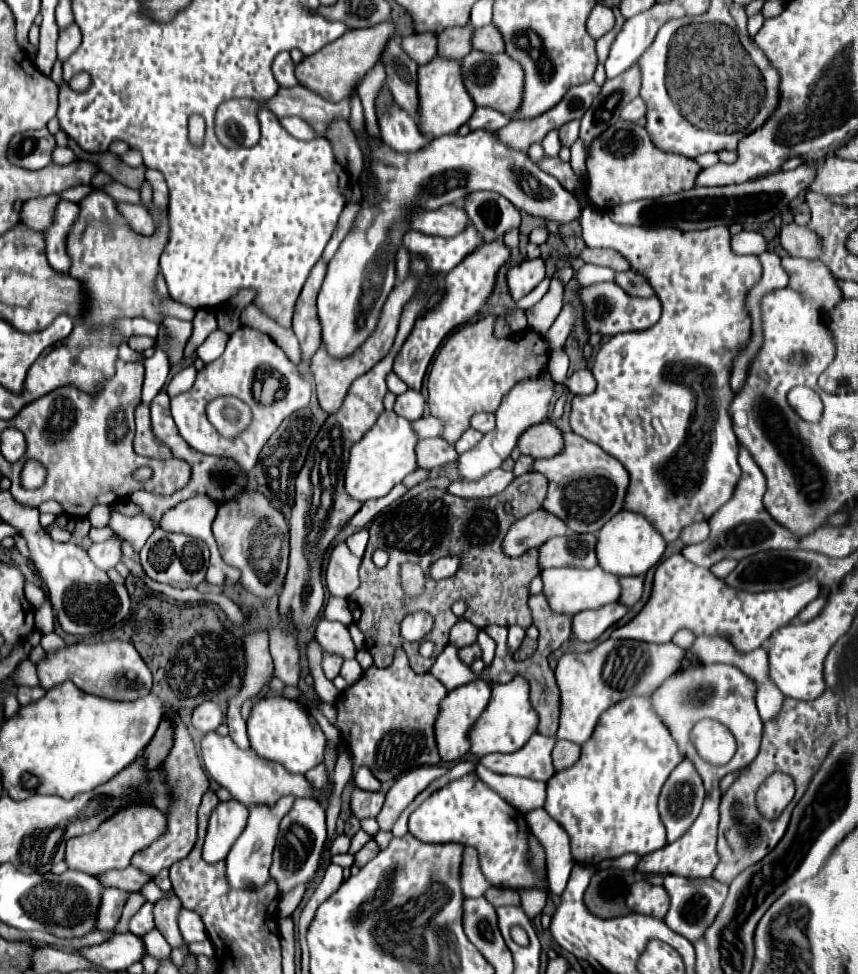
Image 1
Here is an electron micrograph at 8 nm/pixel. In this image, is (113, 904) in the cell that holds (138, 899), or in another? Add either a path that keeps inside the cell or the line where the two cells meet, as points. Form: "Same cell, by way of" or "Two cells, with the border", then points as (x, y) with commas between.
Two cells, with the border (116, 929), (116, 926), (119, 924), (119, 921), (121, 920), (121, 915), (124, 911), (125, 905), (128, 903), (130, 894)

